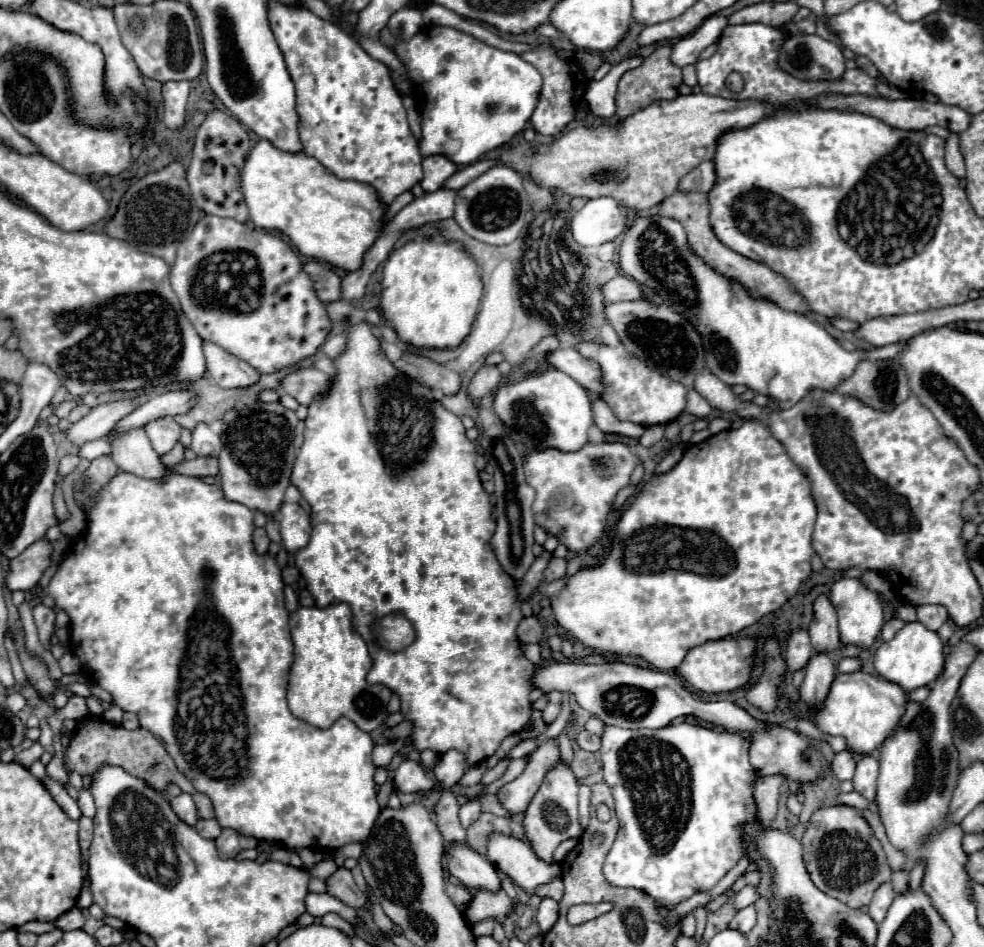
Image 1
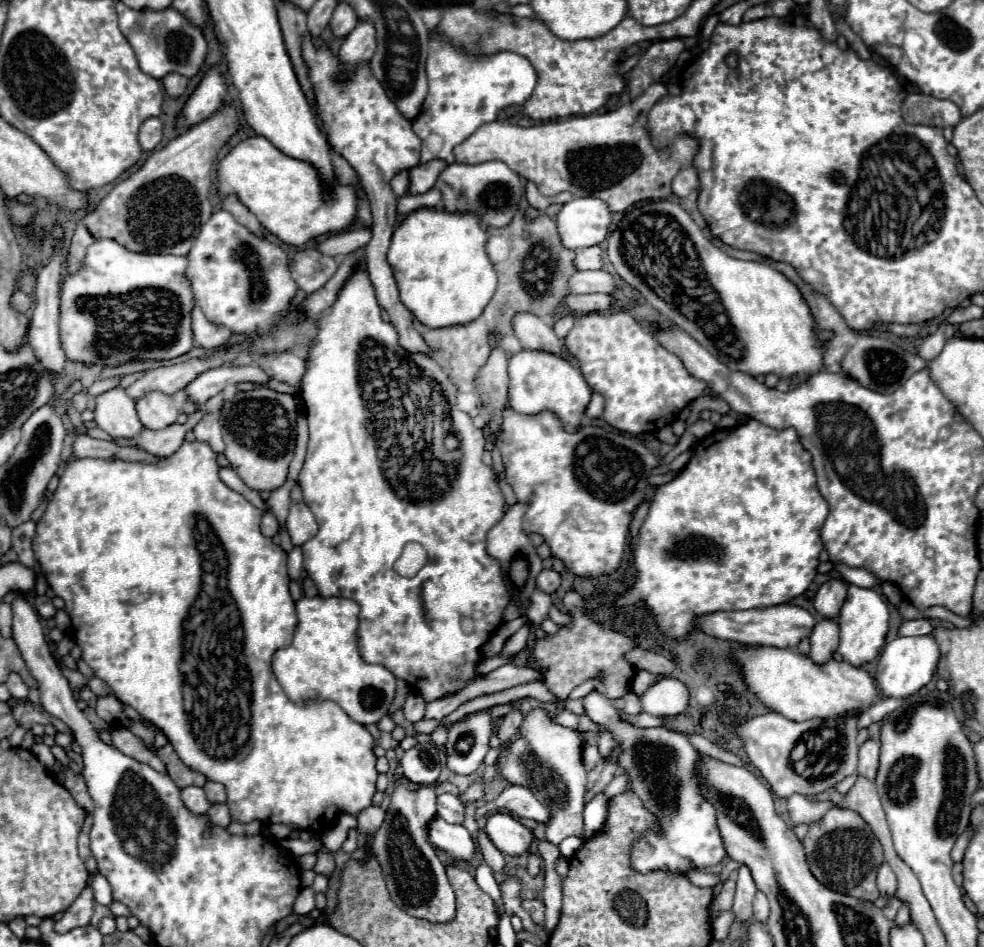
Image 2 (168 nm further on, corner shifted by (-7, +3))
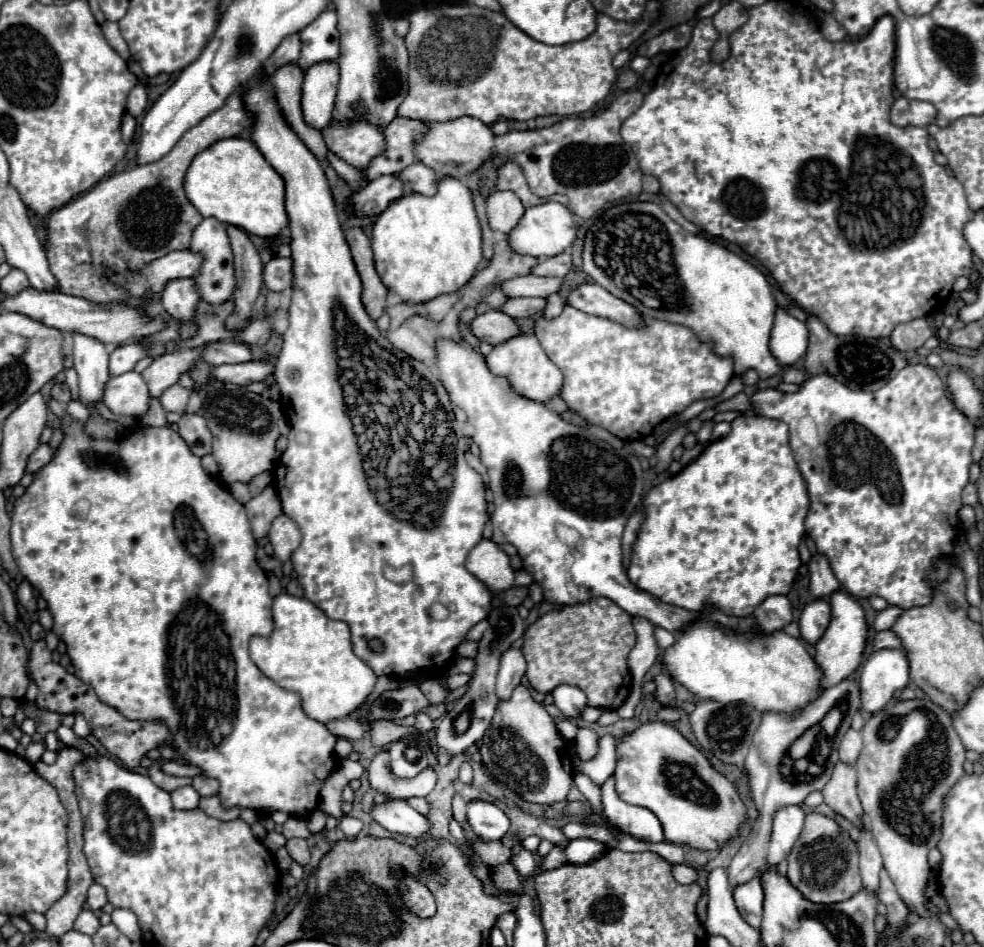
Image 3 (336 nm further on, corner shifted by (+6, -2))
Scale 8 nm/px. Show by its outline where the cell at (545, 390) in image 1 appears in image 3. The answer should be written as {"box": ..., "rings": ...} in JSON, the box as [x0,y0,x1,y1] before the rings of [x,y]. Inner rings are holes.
{"box":[485,332,563,402],"rings":[[[523,332],[523,334],[517,334],[497,346],[493,346],[493,350],[485,356],[485,360],[493,374],[503,374],[503,376],[511,378],[511,384],[515,386],[515,390],[519,390],[519,394],[523,394],[525,398],[531,398],[535,402],[547,402],[551,396],[557,396],[559,386],[563,384],[561,370],[549,360],[549,356],[545,354],[545,350],[539,344],[539,340],[535,338],[535,334]]]}

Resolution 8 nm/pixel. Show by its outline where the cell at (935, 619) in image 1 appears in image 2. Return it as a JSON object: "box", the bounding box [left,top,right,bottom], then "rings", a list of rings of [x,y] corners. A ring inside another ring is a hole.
{"box":[900,619,934,635],"rings":[[[912,619],[900,627],[900,635],[930,635],[934,629],[930,619]]]}

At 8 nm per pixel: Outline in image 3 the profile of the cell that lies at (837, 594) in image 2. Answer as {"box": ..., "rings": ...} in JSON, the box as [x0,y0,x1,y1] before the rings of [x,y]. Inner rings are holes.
{"box":[809,554,839,598],"rings":[[[815,554],[809,560],[809,576],[811,576],[811,594],[813,598],[829,598],[835,590],[839,590],[839,582],[829,566],[827,556]]]}

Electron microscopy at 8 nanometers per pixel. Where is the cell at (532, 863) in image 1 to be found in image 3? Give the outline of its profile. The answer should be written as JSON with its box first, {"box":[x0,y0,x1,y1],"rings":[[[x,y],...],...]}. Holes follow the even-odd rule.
{"box":[467,800,509,840],"rings":[[[471,800],[467,804],[467,820],[473,832],[483,840],[501,840],[509,832],[505,812],[487,800]]]}

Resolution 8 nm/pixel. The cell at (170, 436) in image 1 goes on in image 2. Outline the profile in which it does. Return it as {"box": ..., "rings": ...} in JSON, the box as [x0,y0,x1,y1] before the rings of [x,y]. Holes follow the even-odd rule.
{"box":[136,393,180,431],"rings":[[[150,393],[148,397],[142,397],[140,401],[136,401],[136,411],[144,427],[152,431],[176,423],[180,415],[180,409],[174,405],[172,397],[164,393]]]}

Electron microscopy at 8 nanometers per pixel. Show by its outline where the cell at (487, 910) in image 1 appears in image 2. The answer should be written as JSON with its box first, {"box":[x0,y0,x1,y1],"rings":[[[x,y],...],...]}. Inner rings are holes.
{"box":[478,831,504,873],"rings":[[[482,831],[480,833],[480,839],[478,839],[478,845],[480,845],[480,853],[484,855],[484,861],[488,863],[488,867],[492,869],[492,873],[498,873],[498,871],[504,871],[504,855],[492,845],[492,841],[488,841],[488,835]]]}

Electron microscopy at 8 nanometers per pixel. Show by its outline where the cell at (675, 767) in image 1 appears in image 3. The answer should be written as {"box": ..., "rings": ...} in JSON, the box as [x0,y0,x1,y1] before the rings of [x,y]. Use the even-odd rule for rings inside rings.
{"box":[551,684,587,718],"rings":[[[559,684],[553,688],[551,692],[553,696],[553,704],[569,718],[575,718],[581,714],[581,710],[587,706],[587,700],[583,698],[583,692],[577,686],[569,686],[569,684]]]}

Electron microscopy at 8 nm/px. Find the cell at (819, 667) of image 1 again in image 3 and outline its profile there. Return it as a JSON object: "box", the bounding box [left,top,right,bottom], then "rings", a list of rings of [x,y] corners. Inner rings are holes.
{"box":[799,598,831,644],"rings":[[[817,598],[813,602],[809,602],[799,618],[799,628],[801,628],[801,636],[809,642],[815,644],[821,636],[823,630],[827,628],[827,622],[831,620],[831,606],[827,598]]]}

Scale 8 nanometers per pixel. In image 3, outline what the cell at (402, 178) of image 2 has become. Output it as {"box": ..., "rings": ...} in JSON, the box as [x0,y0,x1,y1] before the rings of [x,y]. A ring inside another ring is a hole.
{"box":[327,152,367,188],"rings":[[[329,152],[327,154],[327,162],[331,164],[331,168],[349,184],[349,186],[357,186],[357,188],[361,188],[361,186],[367,186],[367,182],[363,182],[363,176],[361,176],[361,172],[357,170],[357,168],[353,168],[351,164],[347,164],[347,162],[343,162],[341,158],[337,158],[333,152]]]}

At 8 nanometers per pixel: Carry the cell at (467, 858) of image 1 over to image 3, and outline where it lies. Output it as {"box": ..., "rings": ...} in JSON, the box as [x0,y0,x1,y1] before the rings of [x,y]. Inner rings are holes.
{"box":[369,798,429,838],"rings":[[[389,798],[381,804],[373,804],[369,816],[389,832],[407,834],[413,838],[421,838],[429,832],[427,818],[411,810],[411,806],[407,806],[407,802],[401,798]]]}

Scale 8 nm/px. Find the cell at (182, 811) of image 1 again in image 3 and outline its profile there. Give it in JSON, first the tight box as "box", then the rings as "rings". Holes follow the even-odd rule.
{"box":[171,786,201,810],"rings":[[[183,786],[183,788],[177,788],[177,790],[171,792],[173,806],[179,808],[179,810],[193,810],[193,808],[197,808],[199,798],[201,796],[195,792],[193,786]]]}

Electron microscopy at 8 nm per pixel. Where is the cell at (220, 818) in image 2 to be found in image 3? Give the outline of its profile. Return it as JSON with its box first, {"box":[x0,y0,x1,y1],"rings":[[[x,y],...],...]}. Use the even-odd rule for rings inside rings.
{"box":[199,794,241,820],"rings":[[[217,794],[207,796],[207,798],[201,798],[199,808],[201,808],[205,814],[209,814],[209,816],[213,816],[213,818],[219,818],[219,820],[235,820],[235,818],[239,818],[239,814],[241,814],[241,808],[239,808],[239,806],[225,808],[225,806],[221,804],[221,800],[219,800]]]}

